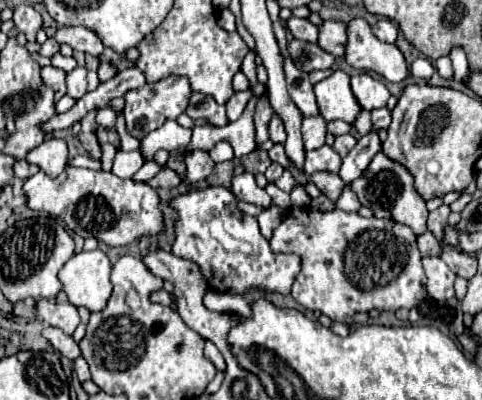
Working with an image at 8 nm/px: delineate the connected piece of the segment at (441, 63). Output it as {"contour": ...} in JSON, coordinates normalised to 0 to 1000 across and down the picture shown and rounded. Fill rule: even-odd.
{"contour":[[[911,143],[898,153],[907,183],[919,193],[919,198],[940,198],[944,183],[940,183],[940,163],[936,163],[936,148],[932,143]]]}

